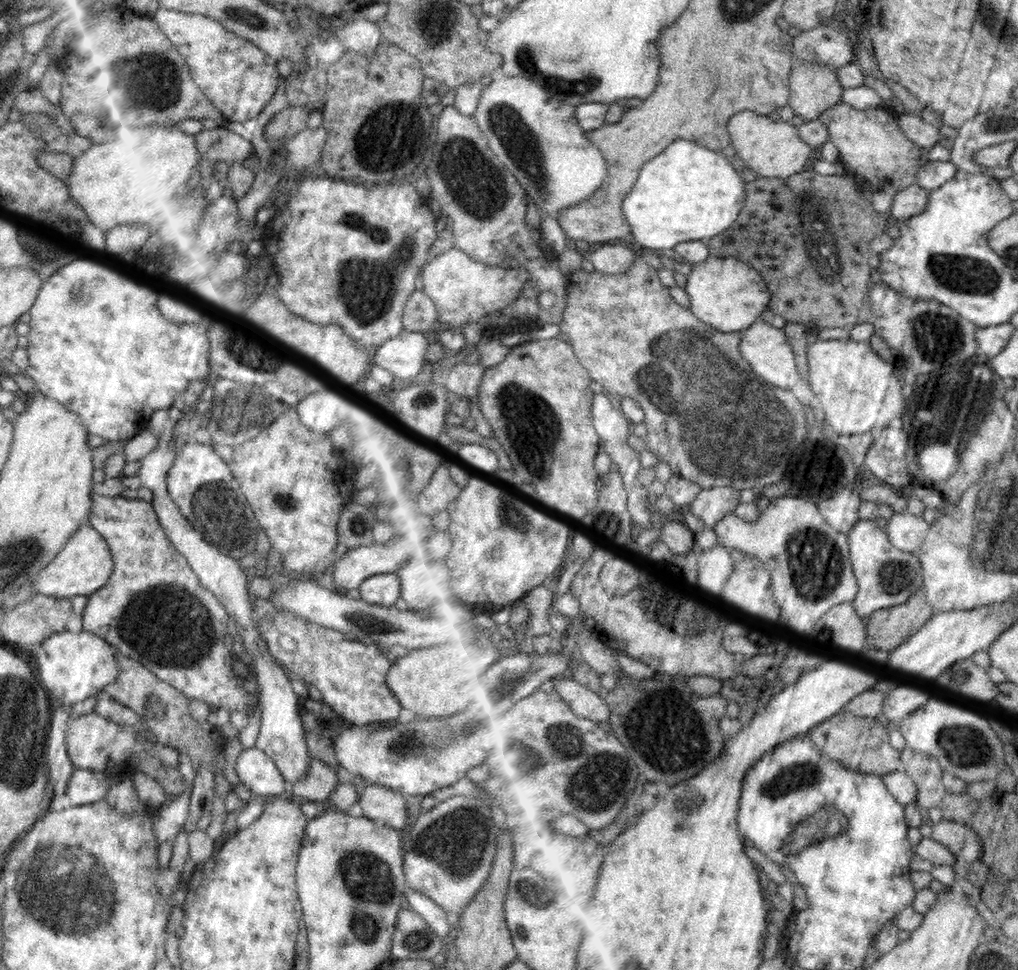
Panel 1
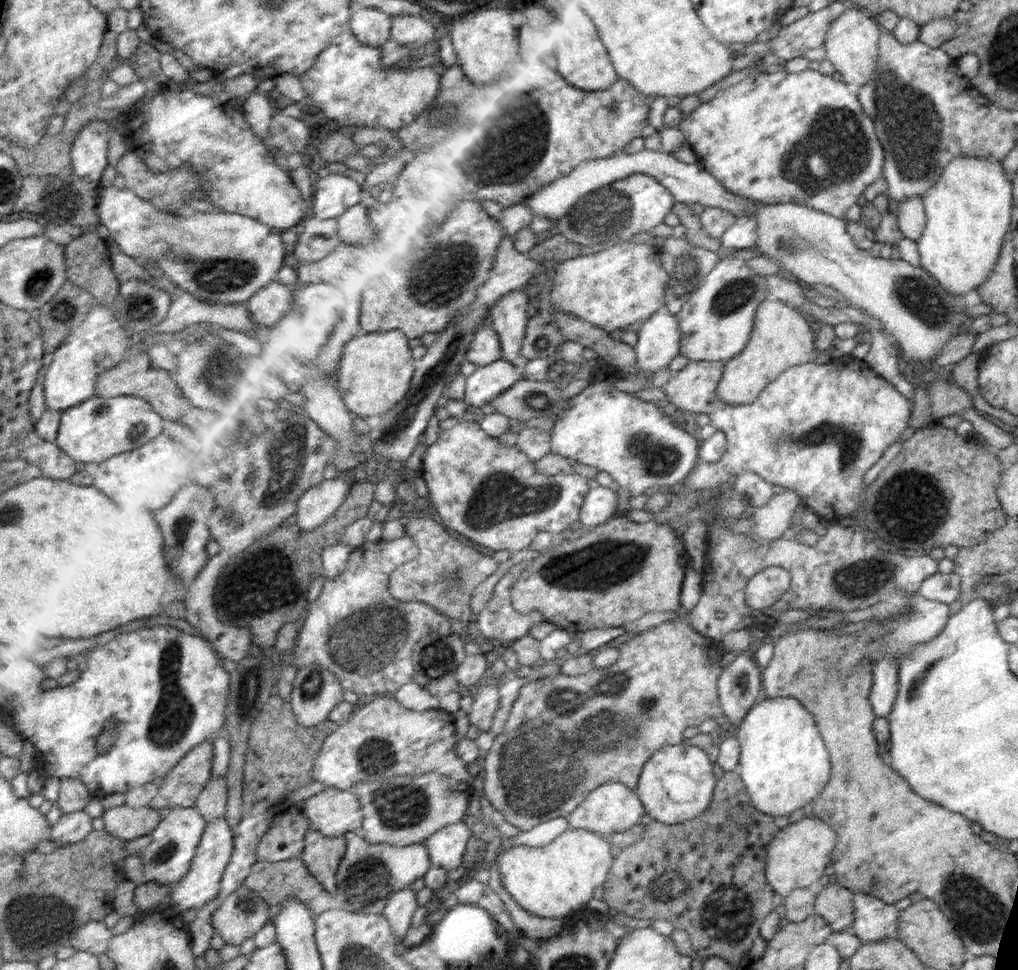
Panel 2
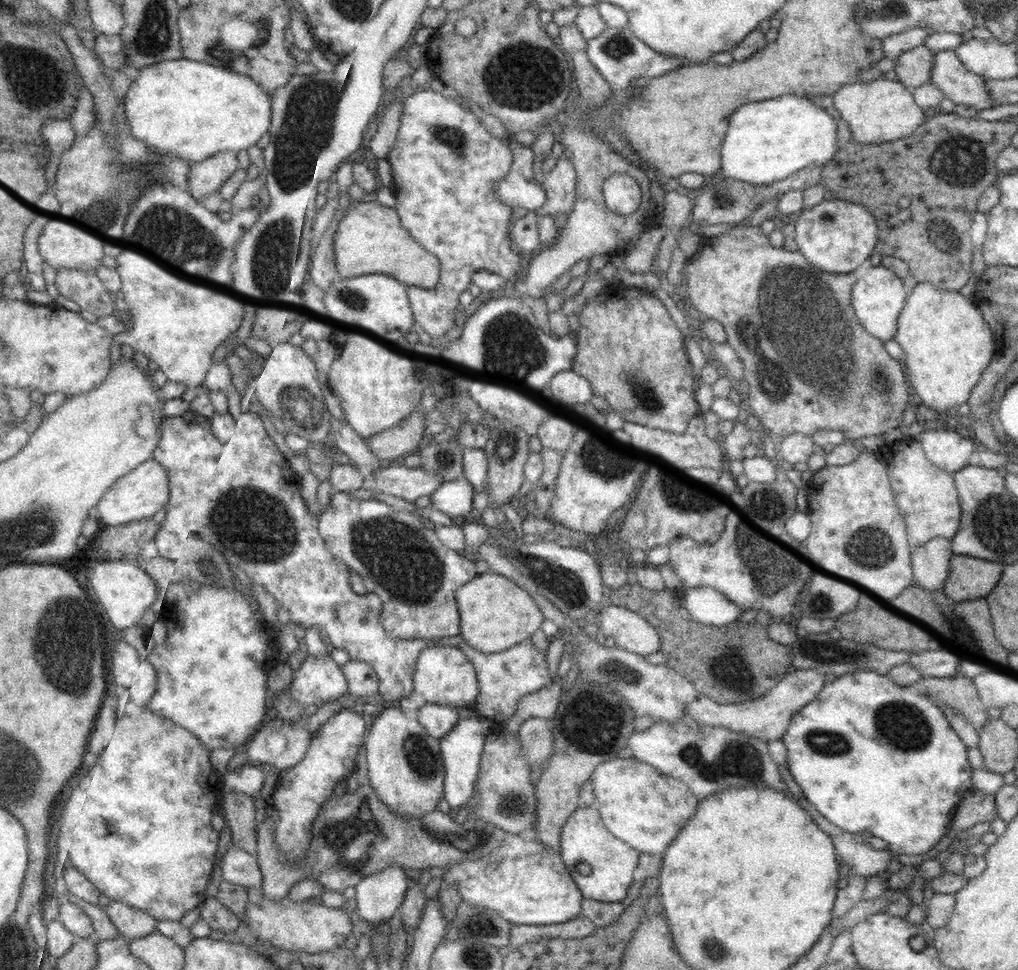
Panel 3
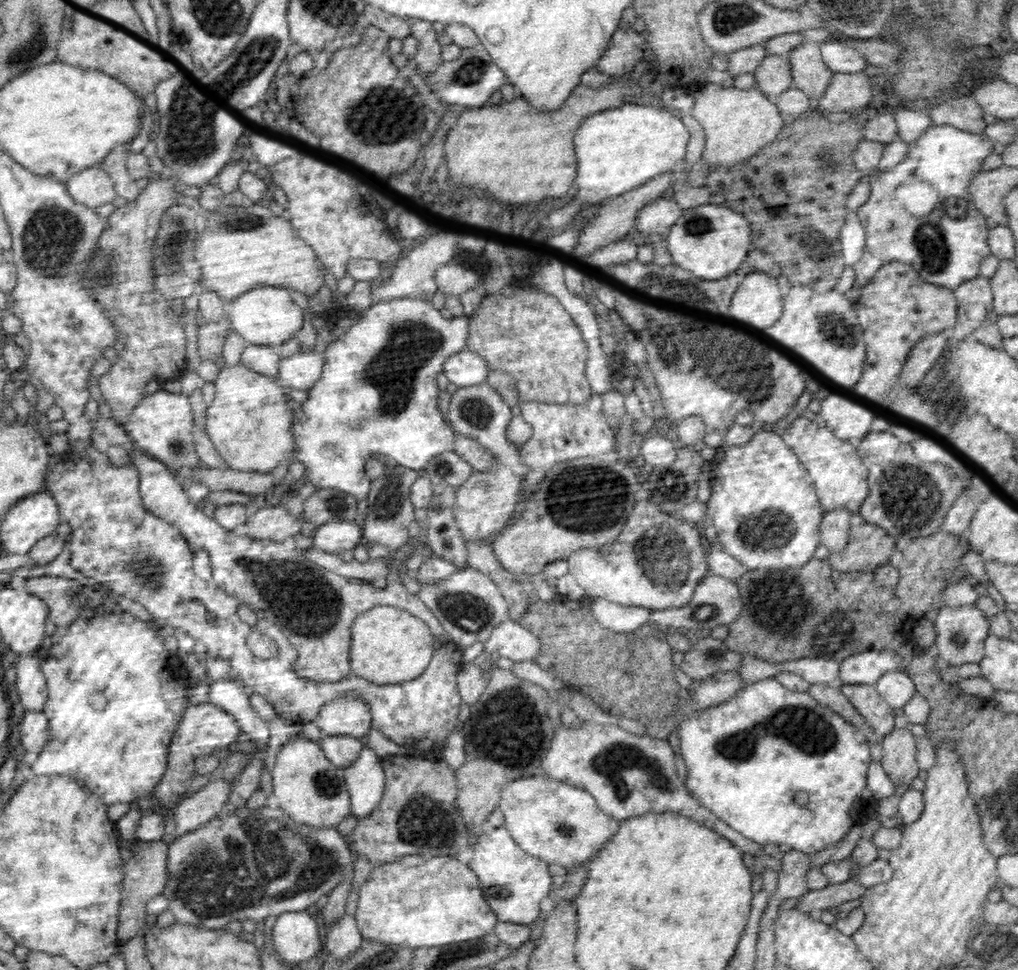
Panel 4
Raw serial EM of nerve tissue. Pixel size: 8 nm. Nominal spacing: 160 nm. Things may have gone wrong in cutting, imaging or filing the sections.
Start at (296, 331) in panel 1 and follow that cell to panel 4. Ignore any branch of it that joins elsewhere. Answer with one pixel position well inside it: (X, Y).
(242, 248)

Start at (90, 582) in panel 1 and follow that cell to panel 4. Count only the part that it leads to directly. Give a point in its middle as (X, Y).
(25, 526)

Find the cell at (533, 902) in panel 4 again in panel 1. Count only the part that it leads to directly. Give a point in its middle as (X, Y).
(546, 938)

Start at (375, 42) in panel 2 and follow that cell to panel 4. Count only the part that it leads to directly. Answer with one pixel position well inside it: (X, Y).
(37, 730)

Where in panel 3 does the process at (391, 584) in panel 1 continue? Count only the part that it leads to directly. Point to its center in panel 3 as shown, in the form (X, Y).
(457, 499)

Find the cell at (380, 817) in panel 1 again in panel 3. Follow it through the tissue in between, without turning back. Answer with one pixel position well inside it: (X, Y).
(439, 720)

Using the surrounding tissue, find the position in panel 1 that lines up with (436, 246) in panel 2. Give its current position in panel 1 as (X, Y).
(289, 665)

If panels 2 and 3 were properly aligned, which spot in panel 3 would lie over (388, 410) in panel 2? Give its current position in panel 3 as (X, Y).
(540, 586)

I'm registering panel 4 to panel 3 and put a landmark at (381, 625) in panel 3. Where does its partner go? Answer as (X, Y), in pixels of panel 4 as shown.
(281, 661)

